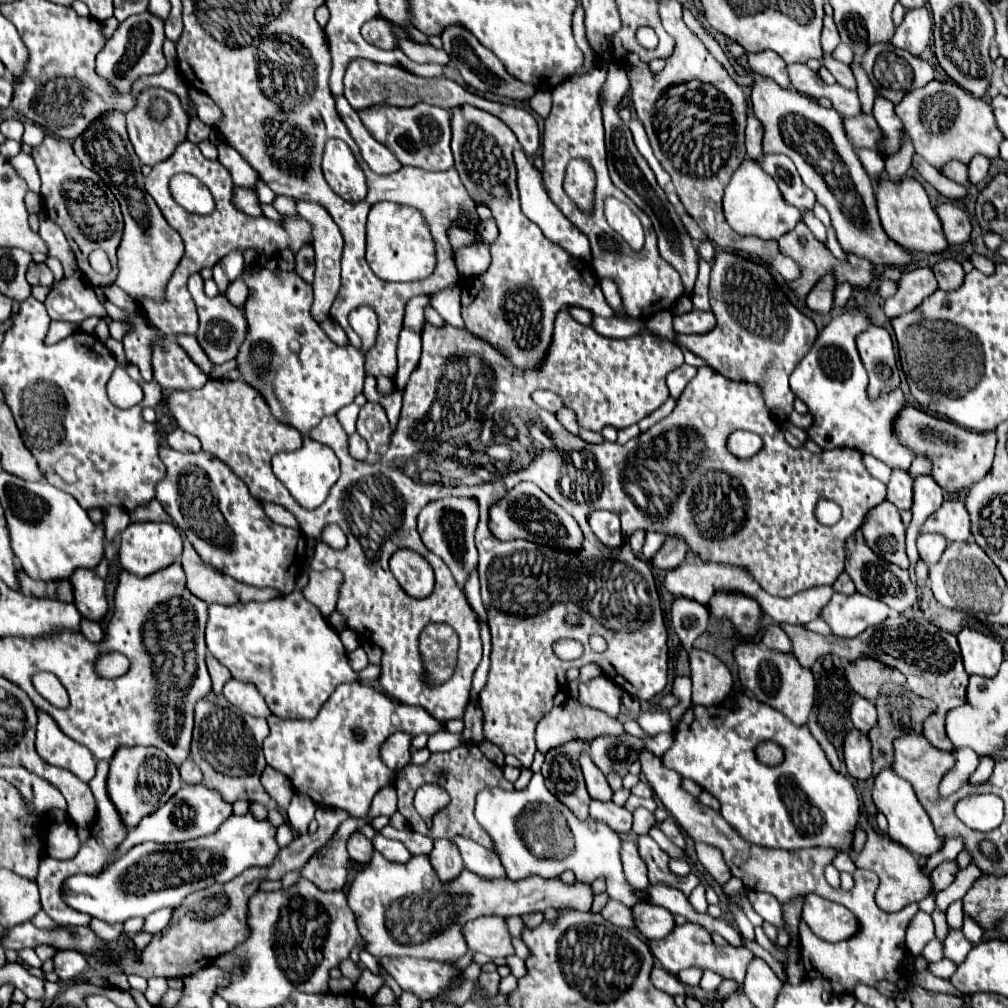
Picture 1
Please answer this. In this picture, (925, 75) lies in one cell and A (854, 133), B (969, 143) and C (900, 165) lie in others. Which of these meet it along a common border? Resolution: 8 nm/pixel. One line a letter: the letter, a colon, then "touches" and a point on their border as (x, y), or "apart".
A: apart
B: touches (925, 85)
C: apart

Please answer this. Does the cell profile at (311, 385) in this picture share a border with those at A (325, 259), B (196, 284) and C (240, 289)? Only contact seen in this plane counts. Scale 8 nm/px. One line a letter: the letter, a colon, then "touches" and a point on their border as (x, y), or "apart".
A: touches (311, 306)
B: touches (245, 333)
C: touches (248, 290)

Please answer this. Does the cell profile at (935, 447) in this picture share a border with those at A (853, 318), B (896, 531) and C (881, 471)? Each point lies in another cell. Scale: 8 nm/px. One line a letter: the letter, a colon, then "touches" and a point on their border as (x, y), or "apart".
A: touches (900, 437)
B: apart
C: apart

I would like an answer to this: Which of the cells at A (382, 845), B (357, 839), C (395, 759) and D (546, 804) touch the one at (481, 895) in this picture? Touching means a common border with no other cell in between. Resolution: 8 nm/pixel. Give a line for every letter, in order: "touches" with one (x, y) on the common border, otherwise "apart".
A: touches (389, 858)
B: touches (369, 859)
C: apart
D: touches (533, 875)

